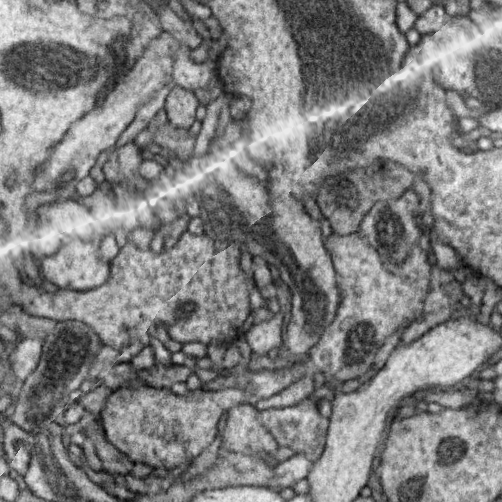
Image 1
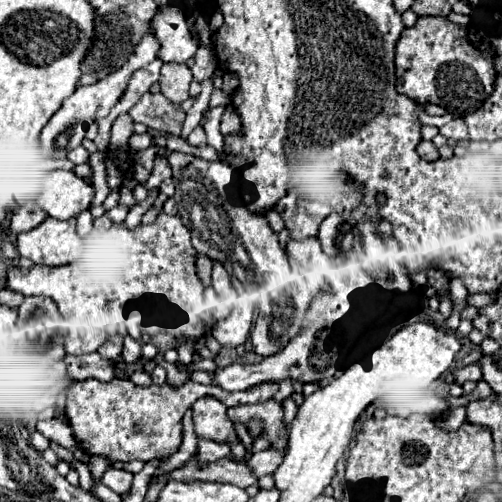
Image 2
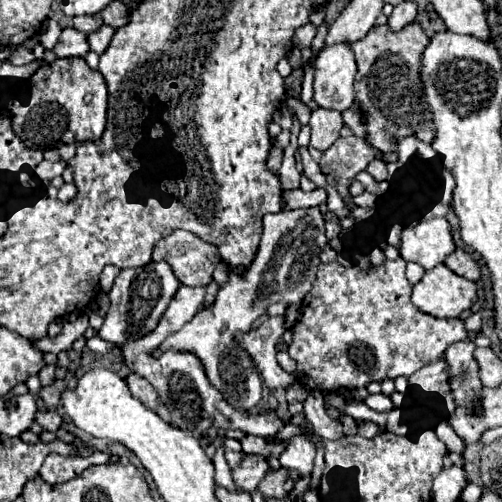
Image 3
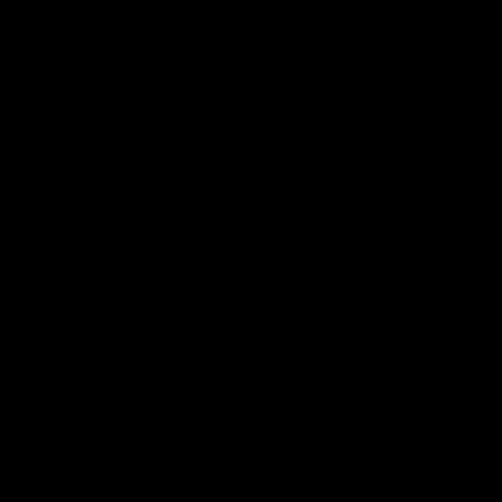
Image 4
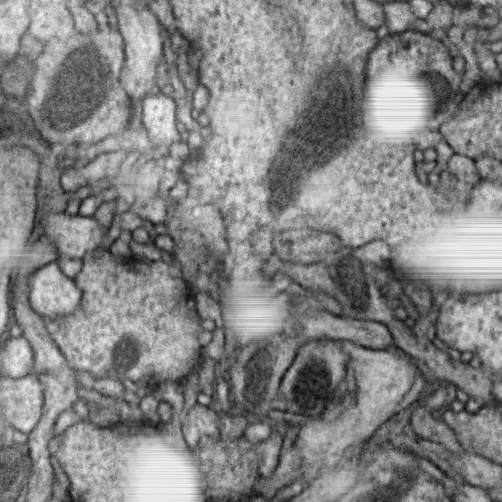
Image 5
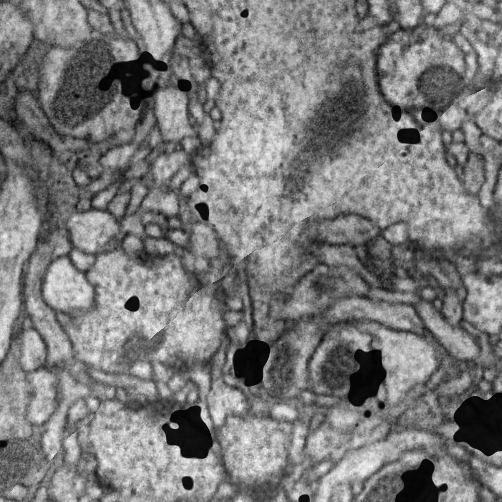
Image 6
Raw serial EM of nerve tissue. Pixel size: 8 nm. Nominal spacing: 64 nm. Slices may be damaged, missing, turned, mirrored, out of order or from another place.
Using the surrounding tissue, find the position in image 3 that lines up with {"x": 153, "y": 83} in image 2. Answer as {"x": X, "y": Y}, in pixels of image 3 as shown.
{"x": 346, "y": 129}

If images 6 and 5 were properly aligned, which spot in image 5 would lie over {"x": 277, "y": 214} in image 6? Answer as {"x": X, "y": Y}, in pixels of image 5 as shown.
{"x": 265, "y": 220}

